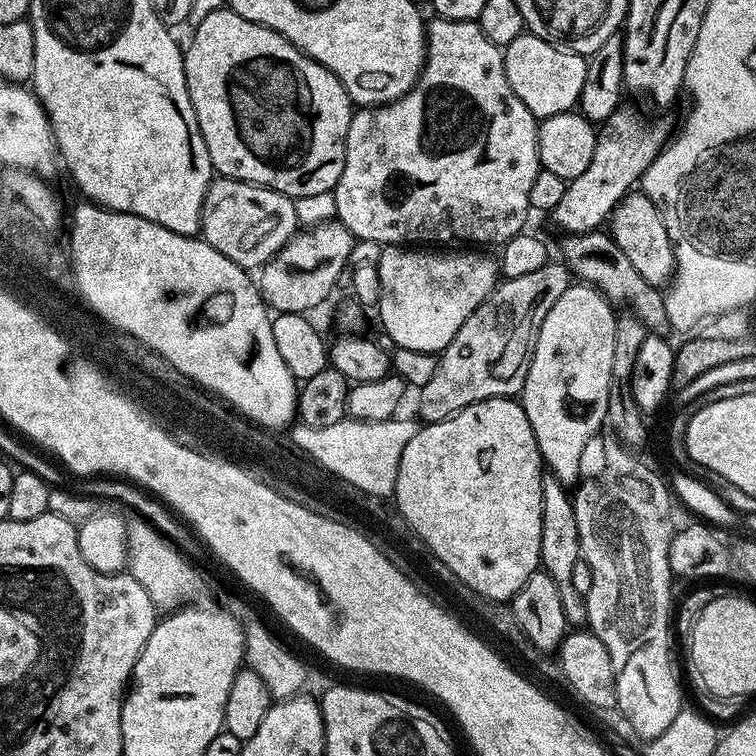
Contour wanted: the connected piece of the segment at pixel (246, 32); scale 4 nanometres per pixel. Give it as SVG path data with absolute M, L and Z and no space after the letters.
M227 6L206 14L206 18L202 18L202 22L195 25L194 31L196 33L193 34L188 48L186 44L184 52L184 73L190 102L194 106L194 114L198 118L198 130L202 130L202 138L206 142L206 150L210 154L213 173L228 176L232 180L241 180L247 184L257 184L293 198L320 196L323 192L331 193L342 174L342 166L346 158L346 134L350 130L354 111L352 100L342 86L342 82L338 82L336 75L330 70L326 70L326 66L322 66L317 60L311 60L304 52L299 52L282 34L242 18Z

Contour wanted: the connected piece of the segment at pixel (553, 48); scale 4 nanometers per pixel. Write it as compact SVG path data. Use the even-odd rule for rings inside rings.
M525 34L514 38L514 42L507 44L502 50L504 53L504 65L506 66L506 82L510 82L510 90L522 98L522 106L534 114L537 121L550 118L554 114L571 112L580 103L582 94L582 82L586 82L587 59L579 52L571 52L569 48L562 48L558 44L551 44L540 36Z

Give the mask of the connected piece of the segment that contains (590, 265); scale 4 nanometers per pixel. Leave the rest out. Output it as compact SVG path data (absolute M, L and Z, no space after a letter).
M597 230L595 232L568 234L563 239L563 261L568 270L579 281L599 288L610 304L614 306L620 304L619 307L630 308L643 321L649 331L664 332L669 329L663 293L655 285L642 278L638 270L635 270L634 266L631 265L626 254L618 249L609 233Z

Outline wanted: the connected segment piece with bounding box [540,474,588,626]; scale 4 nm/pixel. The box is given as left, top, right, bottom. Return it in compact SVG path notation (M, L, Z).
M545 475L542 482L542 546L540 547L540 568L548 572L554 582L559 584L562 594L562 610L566 614L569 625L580 626L588 619L588 611L584 605L585 597L574 590L574 566L582 559L580 555L580 535L578 534L578 518L574 514L572 496L566 485L557 476Z

